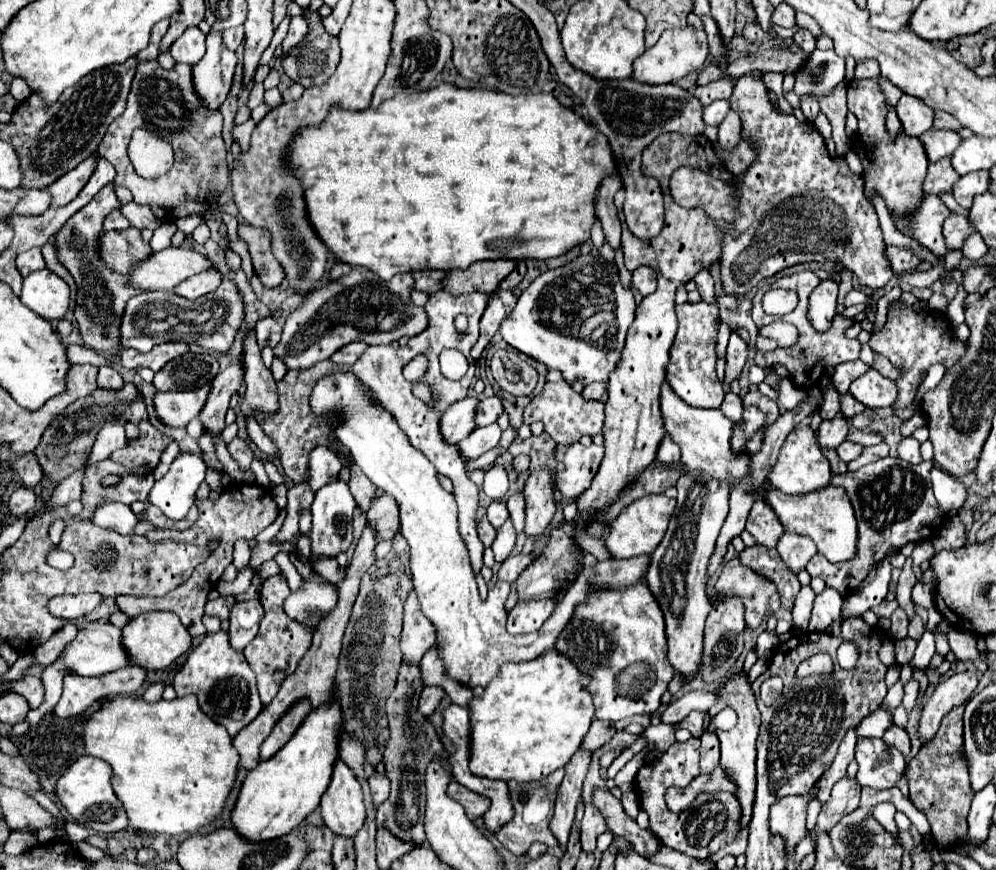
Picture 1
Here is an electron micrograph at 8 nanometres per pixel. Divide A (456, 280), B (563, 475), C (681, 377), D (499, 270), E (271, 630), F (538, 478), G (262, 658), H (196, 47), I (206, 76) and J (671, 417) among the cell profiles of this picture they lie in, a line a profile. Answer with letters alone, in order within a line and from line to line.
A D
B
C
E G
F
H
I
J

